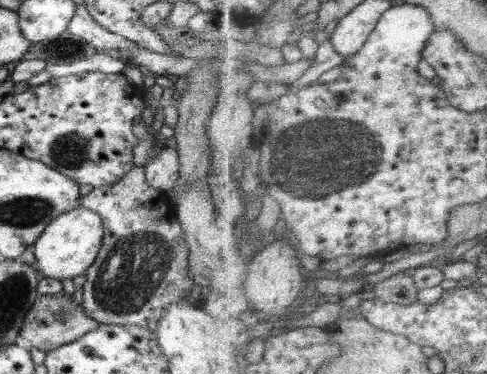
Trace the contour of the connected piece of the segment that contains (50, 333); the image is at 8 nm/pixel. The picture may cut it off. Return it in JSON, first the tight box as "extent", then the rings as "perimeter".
{"extent":[19,290,101,352],"perimeter":[[[62,290],[56,294],[41,295],[37,299],[36,303],[30,307],[22,326],[19,328],[19,336],[31,342],[34,348],[48,352],[60,345],[78,340],[88,332],[96,330],[100,325],[101,322],[94,320],[84,310],[84,307],[75,301],[74,296]]]}

